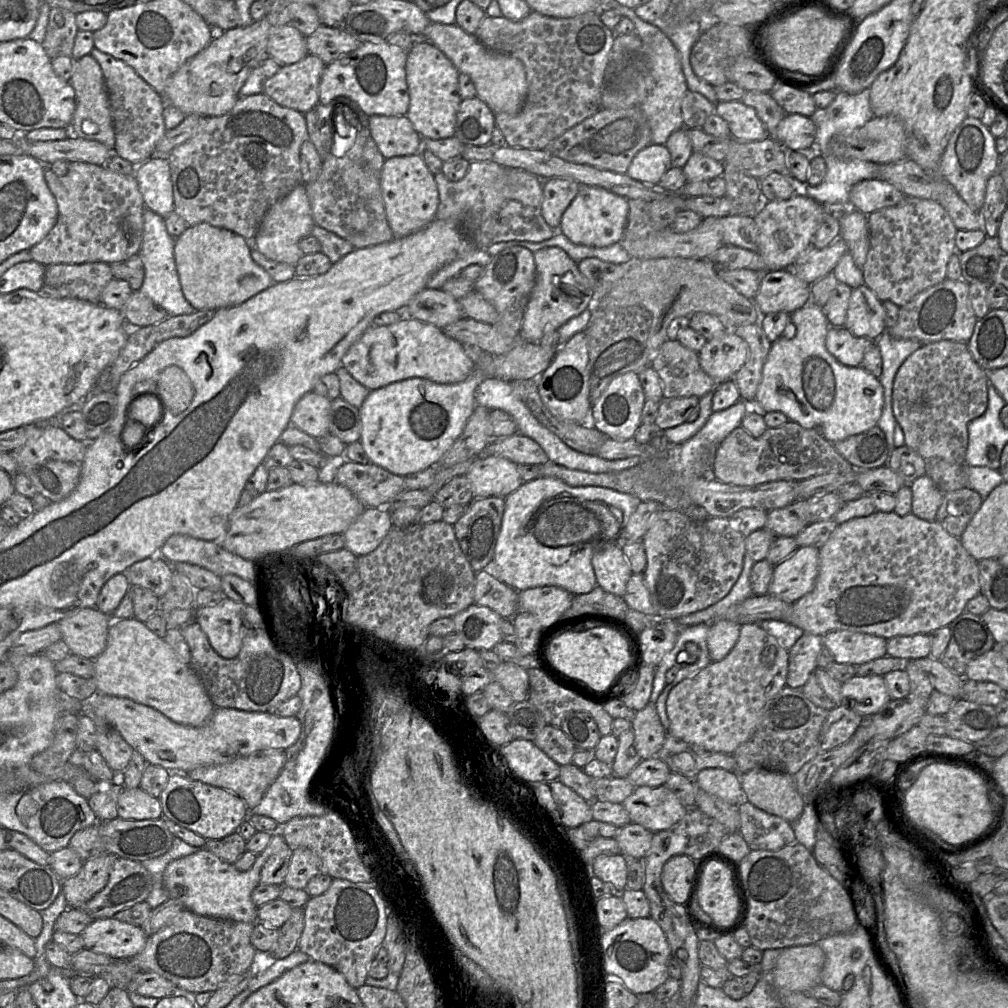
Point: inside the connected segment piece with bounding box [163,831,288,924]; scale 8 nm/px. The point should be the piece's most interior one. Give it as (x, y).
(206, 885)

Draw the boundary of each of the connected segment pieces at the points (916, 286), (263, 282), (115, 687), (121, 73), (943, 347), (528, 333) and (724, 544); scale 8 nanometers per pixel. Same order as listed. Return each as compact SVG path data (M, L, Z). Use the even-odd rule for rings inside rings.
M904 196L894 206L867 215L869 251L862 268L864 285L881 301L891 301L904 306L918 293L946 279L948 262L957 252L955 236L958 231L947 211L937 202L912 196Z
M199 223L188 226L174 242L174 259L182 293L195 310L238 306L275 282L251 257L251 247L240 235Z
M133 617L128 619L123 619L123 620L113 620L112 623L110 624L108 630L108 637L107 637L107 646L103 651L103 653L99 655L96 659L94 659L93 679L96 683L98 693L110 695L110 696L129 698L137 703L158 710L173 722L181 725L186 725L191 727L202 726L210 720L215 710L215 706L212 703L209 695L207 694L202 682L200 681L196 673L192 670L190 665L183 663L181 659L177 656L177 654L174 652L174 650L162 638L158 637L151 630L149 630L143 622Z
M93 48L90 55L97 61L107 88L113 129L114 153L138 166L151 158L155 146L166 132L163 109L165 101L136 71L113 56Z
M941 340L923 344L903 362L893 382L893 414L903 430L905 445L924 460L938 457L950 463L965 464L968 424L985 413L988 385L988 372L974 360L967 343Z
M548 247L534 253L536 280L522 320L519 338L539 343L545 332L558 329L571 318L593 305L593 290L575 261L559 247Z
M661 509L653 514L649 519L649 529L642 538L645 548L647 565L643 572L645 585L649 591L651 602L656 609L657 616L663 620L676 620L679 617L703 610L724 598L732 589L743 569L743 559L745 555L745 537L737 530L730 519L708 518L706 520L694 520L689 518L684 512L674 509Z

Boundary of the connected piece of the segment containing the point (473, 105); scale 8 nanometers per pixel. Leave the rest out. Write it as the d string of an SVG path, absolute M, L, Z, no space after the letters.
M479 97L461 101L457 112L455 136L464 145L490 144L495 126L495 114Z

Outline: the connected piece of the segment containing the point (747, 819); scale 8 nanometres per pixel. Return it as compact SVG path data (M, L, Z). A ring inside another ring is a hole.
M743 799L738 804L740 816L739 833L750 850L779 850L797 843L791 824L778 816L769 814Z

